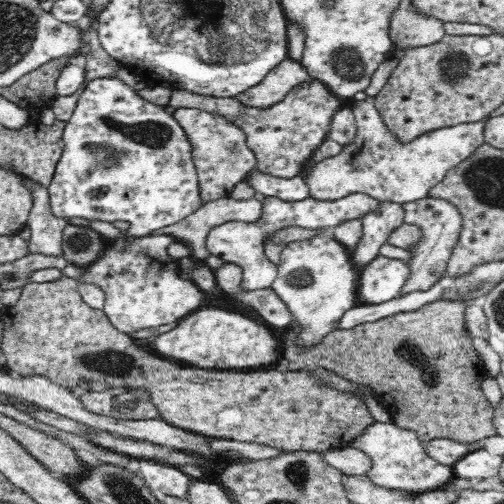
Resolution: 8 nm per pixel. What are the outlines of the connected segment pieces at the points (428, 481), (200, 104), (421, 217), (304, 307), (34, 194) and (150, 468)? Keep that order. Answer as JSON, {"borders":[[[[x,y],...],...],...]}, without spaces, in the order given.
{"borders":[[[[371,422],[362,436],[356,436],[349,446],[357,448],[369,456],[371,465],[366,472],[367,479],[378,488],[396,492],[400,490],[408,496],[424,494],[427,491],[442,489],[456,476],[453,466],[440,464],[426,454],[423,444],[415,431],[397,427],[393,422]]],[[[313,80],[288,94],[282,102],[260,110],[249,108],[233,97],[216,97],[201,95],[186,90],[173,89],[170,106],[178,108],[197,108],[209,113],[220,113],[224,117],[240,125],[248,137],[248,145],[257,155],[257,171],[276,178],[292,178],[298,176],[304,164],[313,156],[318,146],[327,136],[331,118],[342,106],[347,106],[346,100],[334,96],[320,81]]],[[[428,195],[426,198],[401,203],[401,205],[405,212],[403,222],[418,227],[421,234],[419,239],[407,248],[411,254],[405,262],[408,267],[408,276],[399,295],[399,297],[406,297],[413,293],[431,290],[446,276],[448,262],[452,258],[452,252],[454,252],[458,240],[460,240],[464,221],[462,221],[460,208],[444,198]]],[[[329,231],[303,241],[296,241],[283,246],[277,264],[277,277],[272,283],[272,291],[289,308],[299,324],[299,333],[290,343],[297,343],[300,348],[314,348],[324,336],[340,329],[342,316],[357,305],[356,290],[358,270],[353,268],[349,257],[349,248],[338,242]]],[[[28,177],[24,178],[23,185],[33,200],[26,224],[31,228],[31,241],[28,242],[30,252],[40,252],[48,256],[62,255],[60,241],[63,228],[69,220],[58,217],[52,211],[50,191],[47,186]]],[[[137,459],[138,472],[144,477],[148,486],[166,496],[188,499],[190,486],[194,478],[182,473],[180,469],[152,460]]]]}

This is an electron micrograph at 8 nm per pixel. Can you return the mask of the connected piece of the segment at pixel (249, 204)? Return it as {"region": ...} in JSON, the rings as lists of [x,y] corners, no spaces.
{"region":[[[228,196],[211,200],[206,202],[200,210],[196,210],[194,214],[190,214],[188,218],[184,218],[184,220],[176,222],[176,224],[171,224],[170,226],[154,230],[154,232],[150,232],[149,236],[155,235],[156,233],[158,233],[158,235],[160,233],[164,233],[164,235],[172,235],[178,240],[189,244],[189,248],[192,250],[190,262],[204,263],[206,258],[210,258],[210,256],[212,256],[210,250],[206,248],[206,239],[210,229],[231,220],[254,222],[261,215],[262,205],[262,202],[255,197],[248,199],[236,199]]]}

